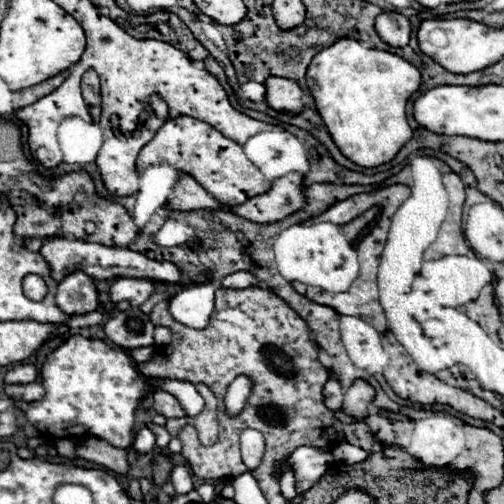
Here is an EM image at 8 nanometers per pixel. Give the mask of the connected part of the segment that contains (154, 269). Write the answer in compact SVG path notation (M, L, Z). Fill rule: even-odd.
M53 236L53 238L47 238L47 242L41 246L39 252L43 254L43 258L47 260L47 264L51 268L51 278L57 282L61 282L69 272L75 272L75 270L81 270L97 280L127 276L127 278L143 278L143 280L169 282L169 284L181 282L181 268L175 266L173 262L155 262L155 260L149 260L147 256L133 252L129 248L109 248L103 244L93 244L93 242L85 242L85 240L77 240L77 238L71 240L71 238Z

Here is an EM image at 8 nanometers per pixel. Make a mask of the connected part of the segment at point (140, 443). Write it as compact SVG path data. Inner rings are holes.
M141 428L135 436L135 450L139 452L149 452L155 446L155 434L149 428Z

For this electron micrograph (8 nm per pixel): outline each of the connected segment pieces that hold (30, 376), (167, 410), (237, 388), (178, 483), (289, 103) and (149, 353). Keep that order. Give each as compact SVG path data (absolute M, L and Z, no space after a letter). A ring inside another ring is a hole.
M17 364L5 374L5 384L29 384L37 380L37 370L31 364Z
M157 390L157 392L153 394L153 398L155 398L155 410L157 410L157 414L163 414L165 418L185 416L185 412L183 412L181 404L175 400L175 396Z
M237 376L229 384L229 390L227 390L227 396L225 396L227 416L237 416L237 414L241 414L245 410L247 398L251 394L251 388L253 388L253 382L247 376Z
M175 464L173 472L171 472L171 482L175 486L177 492L189 492L193 488L193 482L191 482L191 472L187 466L183 464Z
M271 76L267 78L265 88L267 88L267 104L273 110L283 110L291 114L299 114L303 110L303 102L301 102L303 90L299 88L297 82Z
M143 346L143 348L133 348L131 352L131 358L141 364L141 362L149 362L153 356L155 356L155 348L153 346Z

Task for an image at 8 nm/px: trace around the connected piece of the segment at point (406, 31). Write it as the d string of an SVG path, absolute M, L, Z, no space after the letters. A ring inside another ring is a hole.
M383 12L381 16L377 16L375 30L381 36L381 40L393 48L407 46L409 36L411 36L411 24L399 12Z

